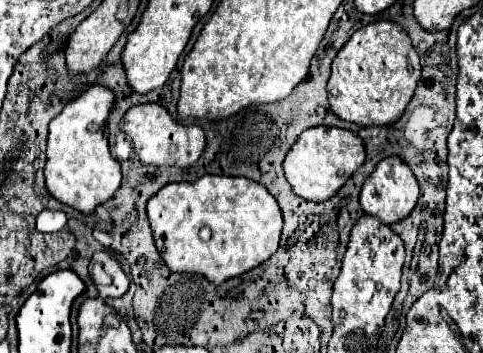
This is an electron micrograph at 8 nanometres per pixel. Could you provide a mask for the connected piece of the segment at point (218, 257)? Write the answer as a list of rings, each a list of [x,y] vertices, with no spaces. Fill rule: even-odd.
[[[205,175],[191,183],[167,183],[149,199],[147,217],[165,265],[179,273],[205,275],[211,283],[223,283],[267,261],[279,247],[283,227],[277,201],[245,177]],[[201,227],[211,229],[209,241],[199,237]]]

